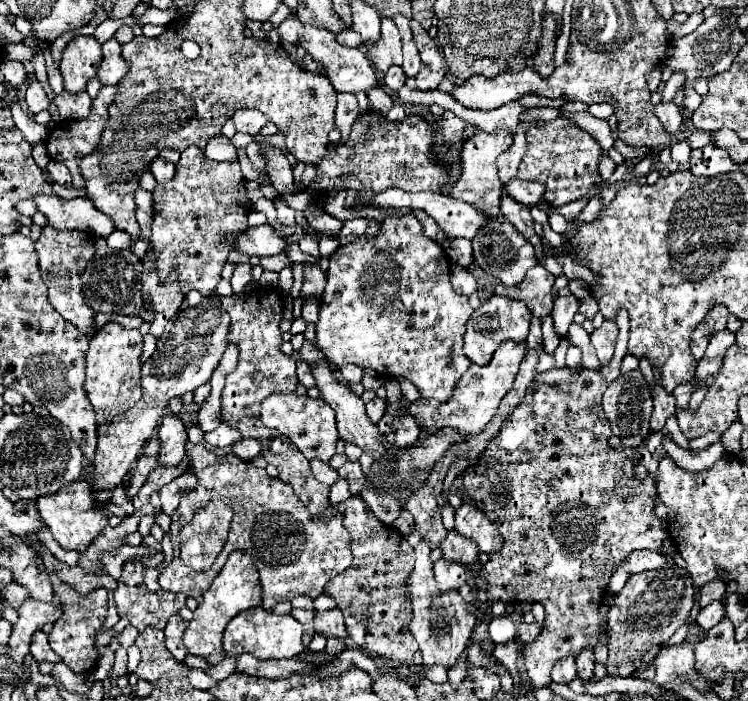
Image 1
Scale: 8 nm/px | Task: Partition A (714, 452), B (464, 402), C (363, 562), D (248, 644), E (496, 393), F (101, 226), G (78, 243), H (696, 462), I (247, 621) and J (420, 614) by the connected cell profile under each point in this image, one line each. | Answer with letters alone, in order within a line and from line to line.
A H
B E
C
D I
F
G
J

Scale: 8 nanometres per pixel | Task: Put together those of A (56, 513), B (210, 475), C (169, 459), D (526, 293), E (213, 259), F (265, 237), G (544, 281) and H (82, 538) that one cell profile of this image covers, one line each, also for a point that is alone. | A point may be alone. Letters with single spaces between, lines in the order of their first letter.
A H
B
C
D G
E
F

